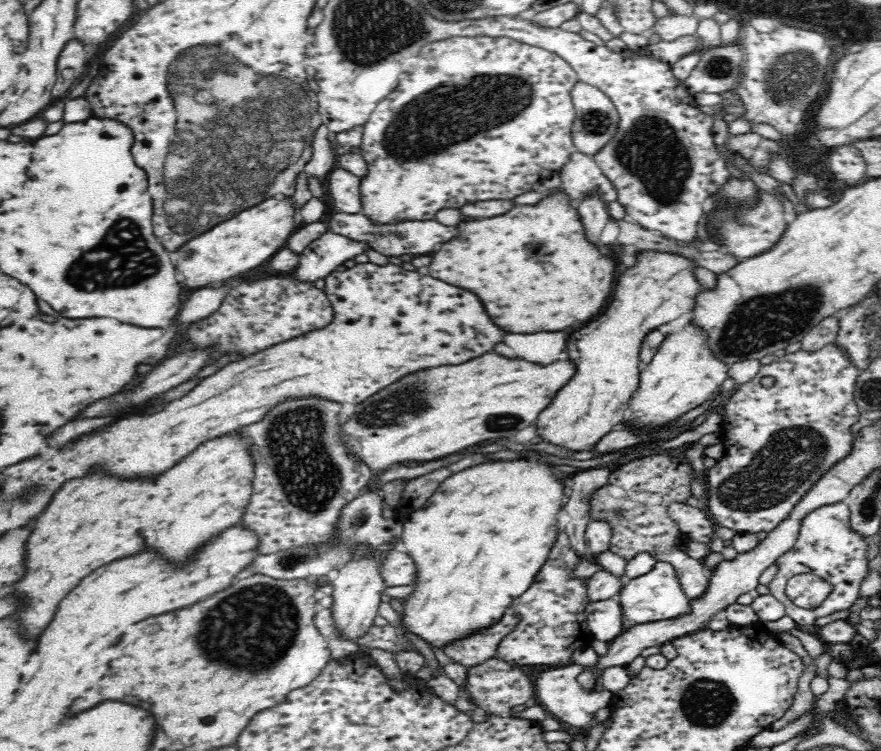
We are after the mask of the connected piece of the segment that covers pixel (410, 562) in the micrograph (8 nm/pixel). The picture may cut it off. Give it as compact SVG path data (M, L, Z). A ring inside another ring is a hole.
M390 550L384 554L380 573L388 586L414 585L418 582L418 565L410 553Z

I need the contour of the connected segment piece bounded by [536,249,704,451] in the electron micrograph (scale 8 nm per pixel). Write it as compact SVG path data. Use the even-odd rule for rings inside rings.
M640 249L632 266L618 270L616 288L604 314L570 334L568 360L575 371L536 420L543 440L573 451L591 451L598 439L620 428L622 416L640 385L641 344L662 324L694 312L696 296L704 291L696 277L699 267L696 259L678 251Z

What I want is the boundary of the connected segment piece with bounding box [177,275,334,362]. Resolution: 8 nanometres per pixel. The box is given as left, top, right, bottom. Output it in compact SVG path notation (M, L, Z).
M291 275L240 282L210 316L186 328L188 342L184 344L185 348L177 348L177 354L218 344L219 350L212 356L212 362L230 351L242 351L243 356L254 355L274 344L324 328L332 321L333 312L333 306L323 290L309 282L297 282Z

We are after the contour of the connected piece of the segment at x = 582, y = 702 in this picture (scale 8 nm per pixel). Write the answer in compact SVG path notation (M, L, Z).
M572 662L562 667L552 667L540 674L535 686L536 698L549 712L549 716L556 716L565 726L573 730L591 728L596 724L596 712L602 706L609 705L613 693L604 688L598 687L595 690L588 690L578 682L577 676L584 672L585 666Z

